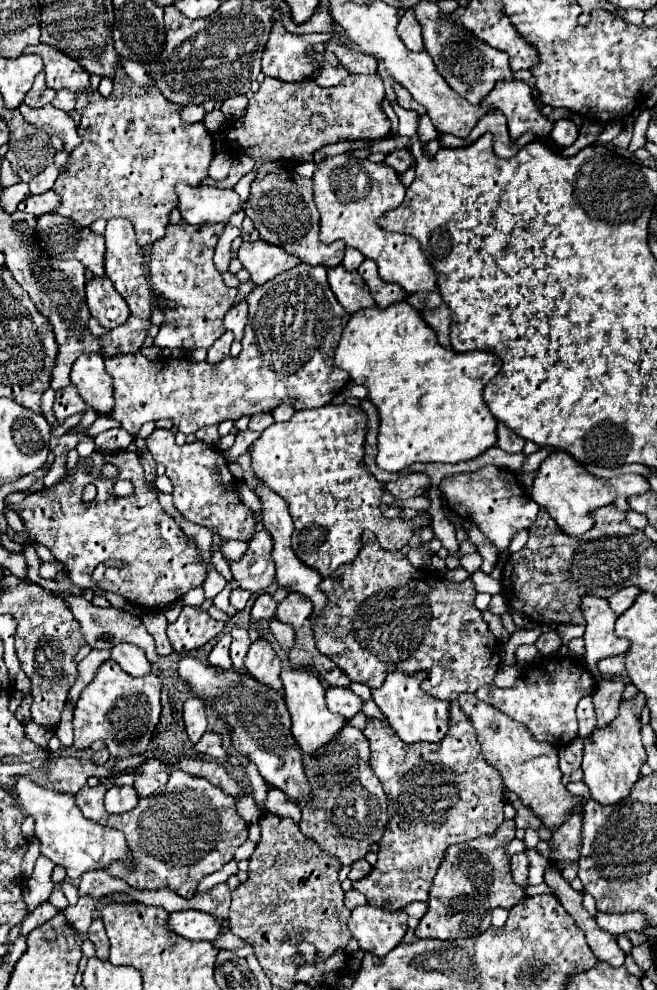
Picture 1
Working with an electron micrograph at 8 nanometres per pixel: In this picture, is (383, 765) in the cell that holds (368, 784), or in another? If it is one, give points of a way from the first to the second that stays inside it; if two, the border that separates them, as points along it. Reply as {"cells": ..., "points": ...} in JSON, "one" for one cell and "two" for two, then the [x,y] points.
{"cells":"two","points":[[363,731],[370,746],[370,765],[376,777],[382,782],[385,794],[387,795],[390,822],[387,826],[387,832],[384,833],[379,844]]}

